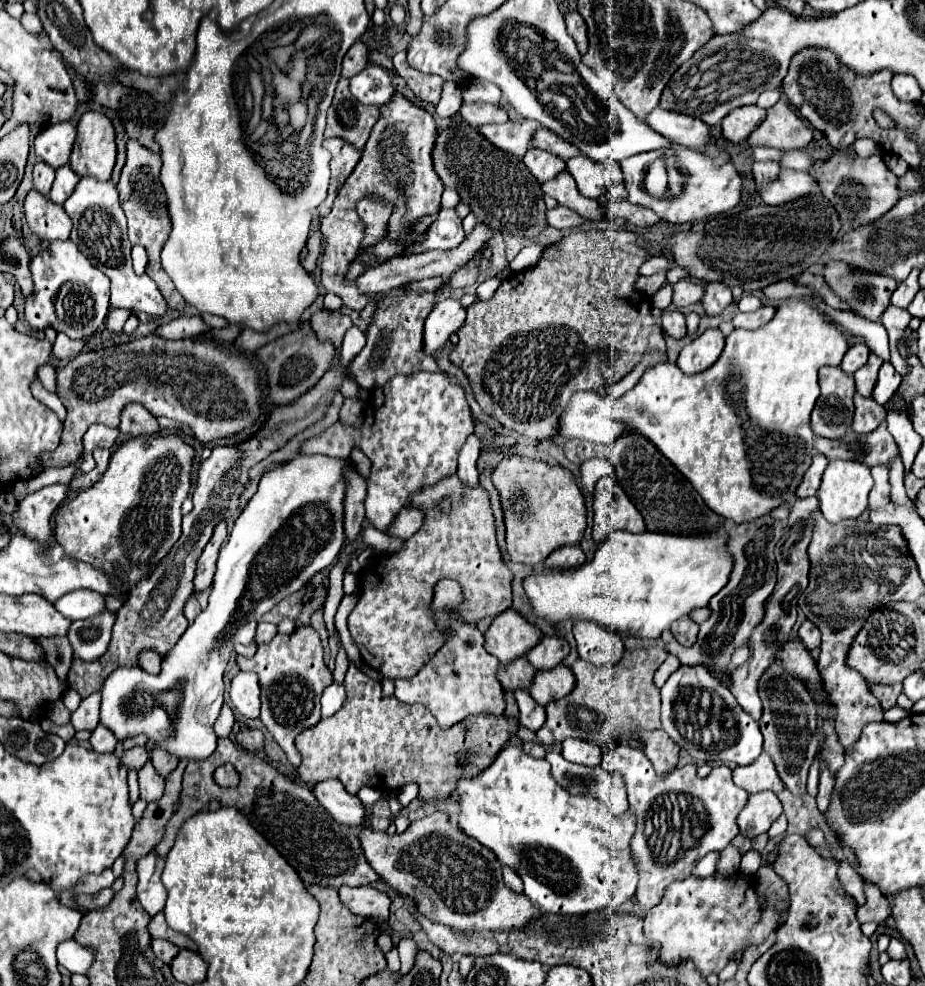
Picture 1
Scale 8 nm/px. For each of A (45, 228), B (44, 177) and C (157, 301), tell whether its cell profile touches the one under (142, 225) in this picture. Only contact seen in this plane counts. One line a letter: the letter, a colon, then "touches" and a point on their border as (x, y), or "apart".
A: apart
B: apart
C: touches (124, 214)

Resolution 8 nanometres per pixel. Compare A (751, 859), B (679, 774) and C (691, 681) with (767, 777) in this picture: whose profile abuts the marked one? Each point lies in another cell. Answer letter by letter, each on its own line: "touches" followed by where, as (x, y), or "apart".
A: apart
B: touches (737, 784)
C: touches (748, 763)

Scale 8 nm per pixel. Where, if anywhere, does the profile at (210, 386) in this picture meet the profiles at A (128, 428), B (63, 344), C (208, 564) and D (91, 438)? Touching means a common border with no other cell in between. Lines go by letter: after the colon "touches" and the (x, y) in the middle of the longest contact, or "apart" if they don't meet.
A: touches (142, 406)
B: touches (72, 358)
C: apart
D: touches (93, 424)

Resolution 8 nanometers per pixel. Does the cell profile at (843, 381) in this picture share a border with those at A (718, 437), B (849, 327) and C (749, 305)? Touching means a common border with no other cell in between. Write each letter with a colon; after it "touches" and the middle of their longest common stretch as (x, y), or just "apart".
A: touches (819, 395)
B: apart
C: apart

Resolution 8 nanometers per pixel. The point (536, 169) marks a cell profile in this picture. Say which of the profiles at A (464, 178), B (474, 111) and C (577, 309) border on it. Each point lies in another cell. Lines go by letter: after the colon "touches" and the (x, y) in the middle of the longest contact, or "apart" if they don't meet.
A: touches (530, 171)
B: apart
C: apart

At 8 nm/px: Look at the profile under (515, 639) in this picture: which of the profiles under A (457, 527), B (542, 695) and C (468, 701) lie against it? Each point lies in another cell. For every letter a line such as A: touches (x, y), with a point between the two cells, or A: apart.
A: touches (502, 611)
B: apart
C: touches (489, 652)

